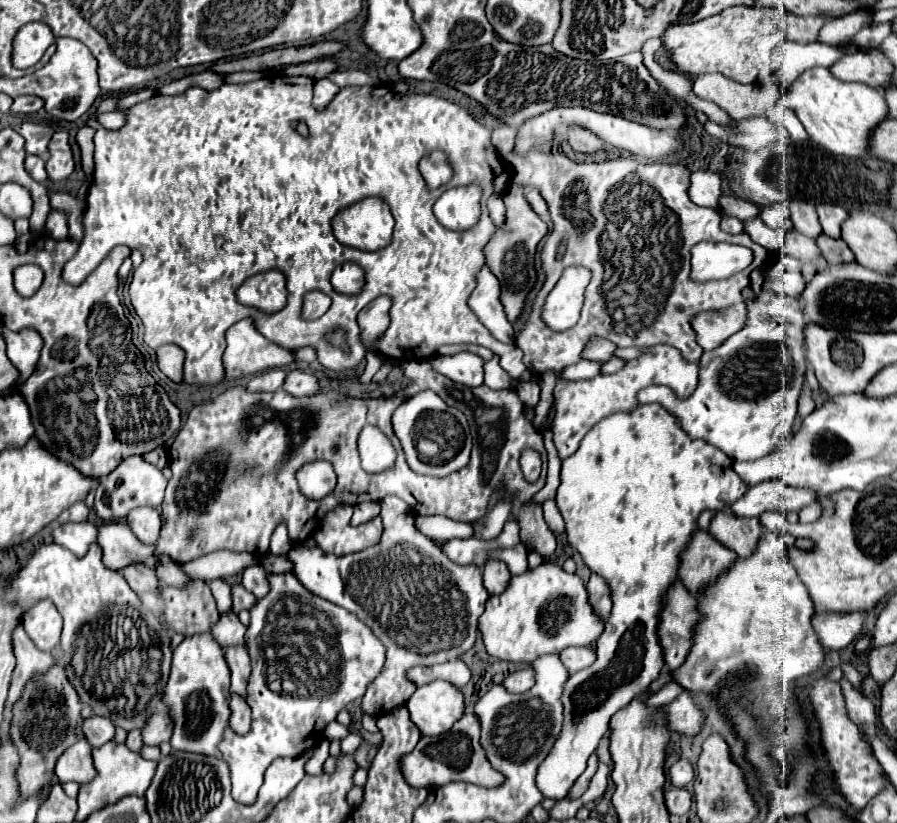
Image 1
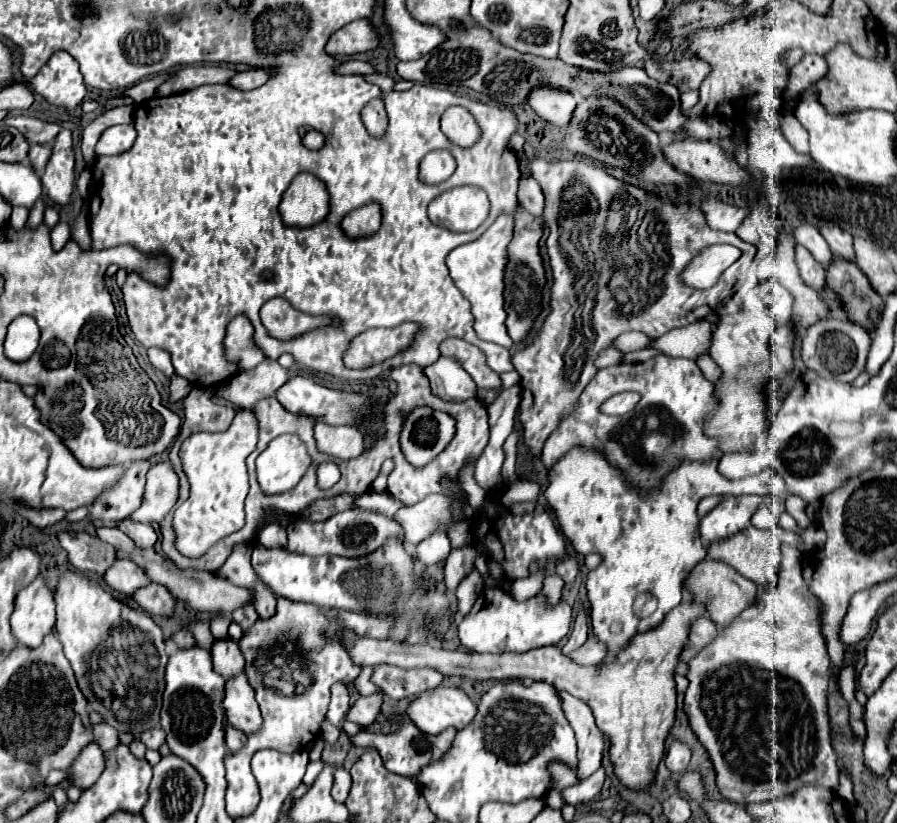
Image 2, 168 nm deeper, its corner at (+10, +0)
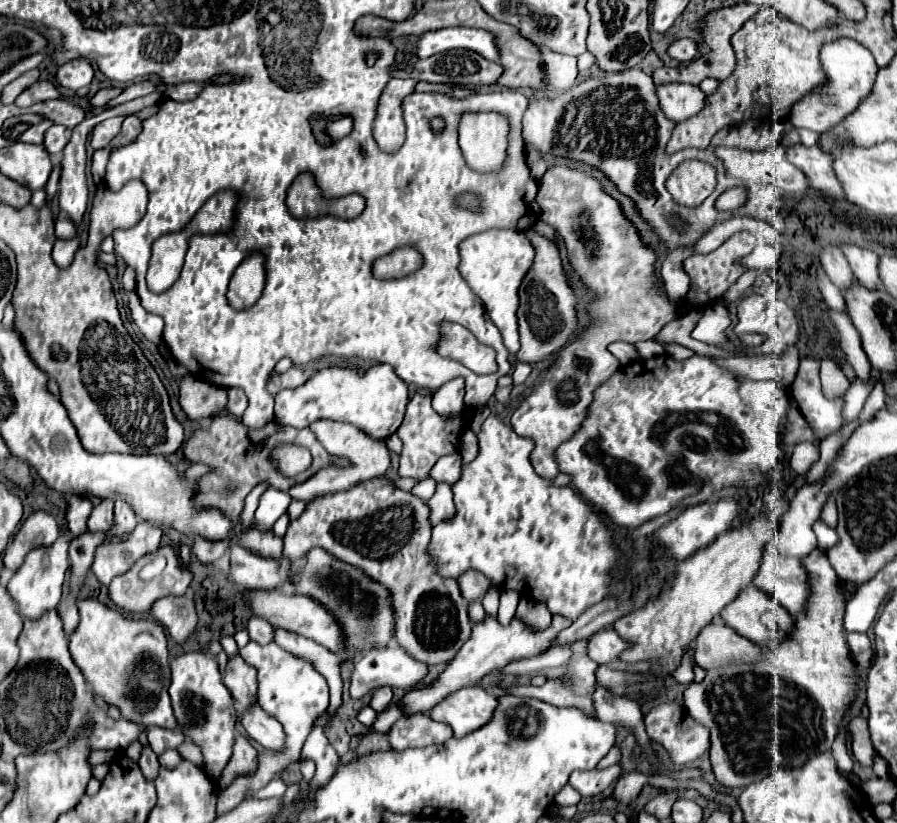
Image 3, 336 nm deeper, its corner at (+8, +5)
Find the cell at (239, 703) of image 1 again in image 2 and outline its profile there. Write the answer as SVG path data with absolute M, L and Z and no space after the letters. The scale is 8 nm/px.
M228 724L224 732L226 732L226 746L230 752L240 750L240 746L246 742L246 734L242 730L236 730L232 724Z

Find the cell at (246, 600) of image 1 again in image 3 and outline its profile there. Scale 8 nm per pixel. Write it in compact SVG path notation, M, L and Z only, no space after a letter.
M252 617L248 621L246 629L248 629L250 639L258 641L260 645L268 645L268 643L274 641L274 627L266 619L262 619L262 617Z

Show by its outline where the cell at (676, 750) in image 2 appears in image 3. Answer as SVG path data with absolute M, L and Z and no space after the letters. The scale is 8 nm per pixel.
M664 701L664 703L656 705L656 707L652 707L644 717L644 725L646 725L646 733L648 733L650 741L658 743L668 753L668 759L674 765L688 765L688 763L696 761L696 759L700 759L710 749L710 729L706 729L704 725L694 721L674 701Z

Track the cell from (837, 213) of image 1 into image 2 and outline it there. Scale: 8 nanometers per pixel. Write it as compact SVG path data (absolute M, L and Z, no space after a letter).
M820 226L820 234L828 242L832 254L836 258L854 260L854 248L852 248L852 234L844 232L840 226Z

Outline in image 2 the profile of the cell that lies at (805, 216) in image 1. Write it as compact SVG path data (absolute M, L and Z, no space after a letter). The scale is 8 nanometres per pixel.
M808 222L800 224L794 228L794 238L798 244L802 244L804 248L808 248L812 252L812 256L820 262L820 264L828 264L832 260L832 252L826 244L826 240L822 238L822 234L818 232L816 226L808 226Z

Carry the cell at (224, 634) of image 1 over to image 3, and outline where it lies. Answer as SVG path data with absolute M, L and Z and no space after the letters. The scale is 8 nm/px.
M240 655L230 657L226 667L224 685L232 693L234 701L240 705L240 709L250 709L258 703L258 679L256 669L250 667Z

